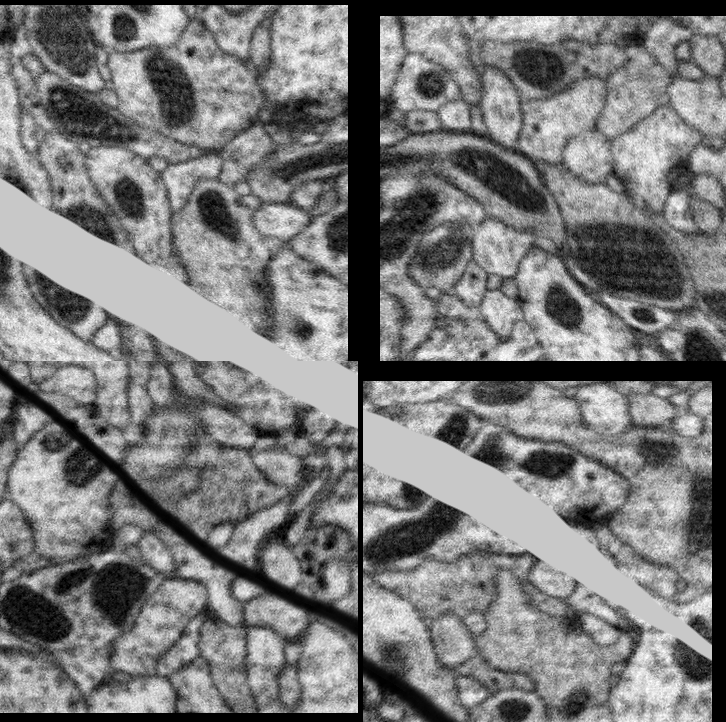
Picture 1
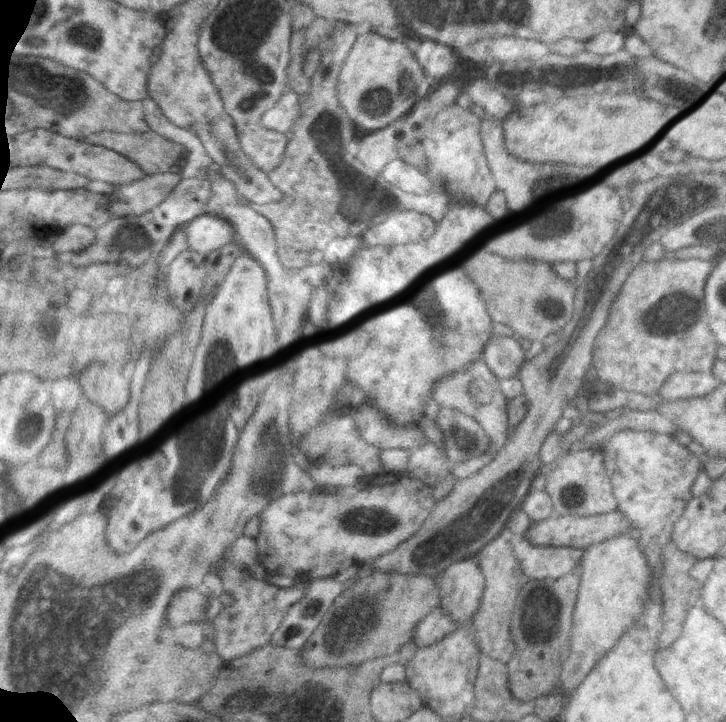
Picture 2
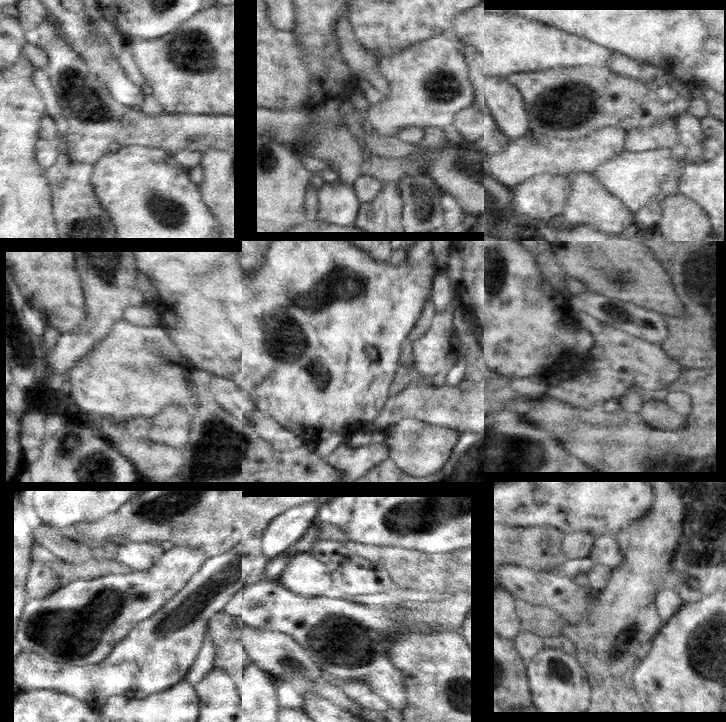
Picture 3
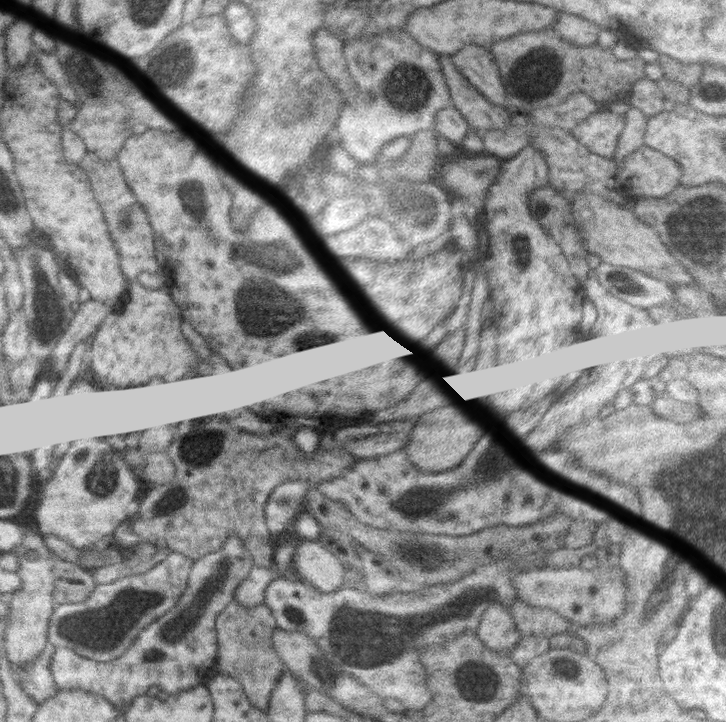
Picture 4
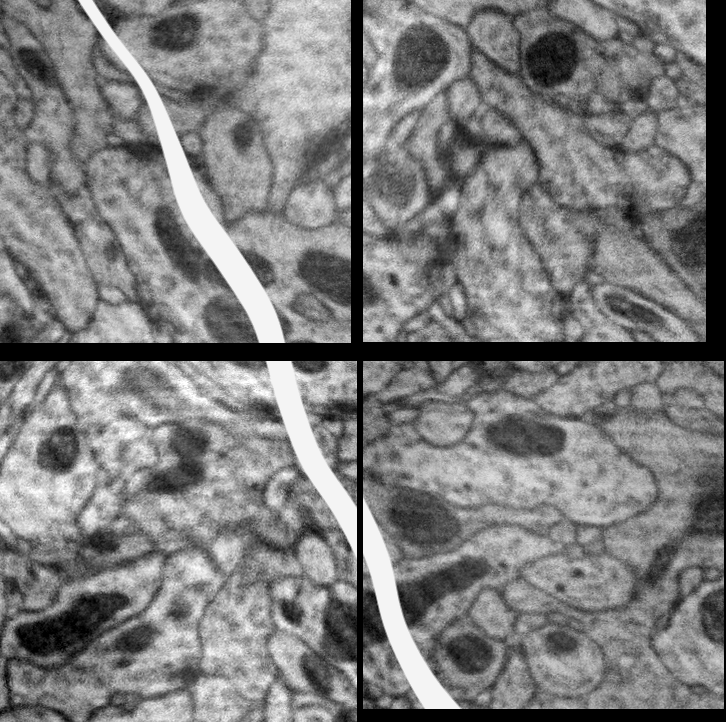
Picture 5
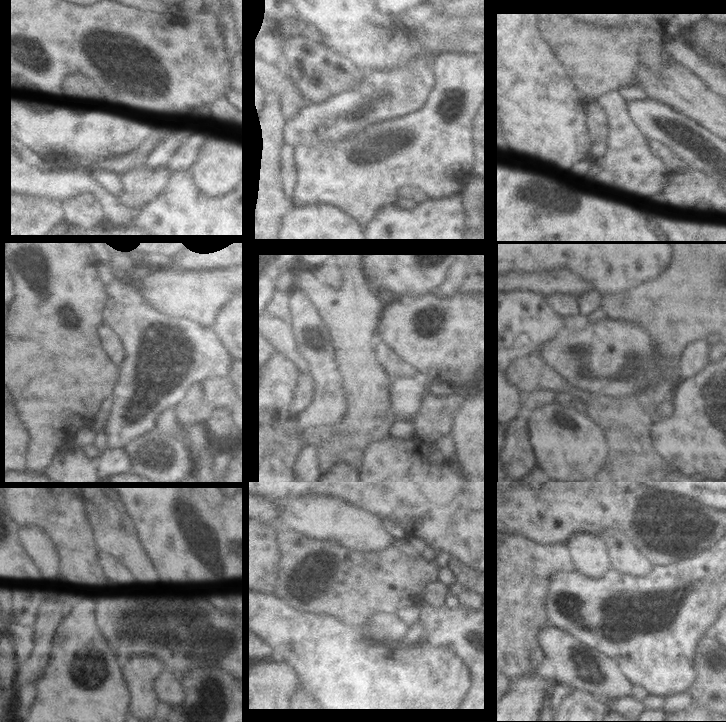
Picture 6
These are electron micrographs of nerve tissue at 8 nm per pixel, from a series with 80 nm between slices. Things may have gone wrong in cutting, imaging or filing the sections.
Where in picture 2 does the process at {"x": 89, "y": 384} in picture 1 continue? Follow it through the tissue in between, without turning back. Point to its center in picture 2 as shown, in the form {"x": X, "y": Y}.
{"x": 456, "y": 166}

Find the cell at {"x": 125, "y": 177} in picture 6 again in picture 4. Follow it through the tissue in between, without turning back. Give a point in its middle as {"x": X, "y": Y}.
{"x": 221, "y": 484}

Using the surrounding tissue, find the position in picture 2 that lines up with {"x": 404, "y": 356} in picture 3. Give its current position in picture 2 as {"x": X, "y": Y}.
{"x": 338, "y": 397}

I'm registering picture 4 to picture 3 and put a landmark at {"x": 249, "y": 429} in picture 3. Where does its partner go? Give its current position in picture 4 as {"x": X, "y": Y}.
{"x": 226, "y": 422}

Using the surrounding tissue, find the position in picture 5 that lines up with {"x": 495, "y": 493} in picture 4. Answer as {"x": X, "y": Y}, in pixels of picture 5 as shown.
{"x": 487, "y": 475}

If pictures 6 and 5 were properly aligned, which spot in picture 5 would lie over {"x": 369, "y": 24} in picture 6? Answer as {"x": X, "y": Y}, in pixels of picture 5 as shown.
{"x": 81, "y": 539}

